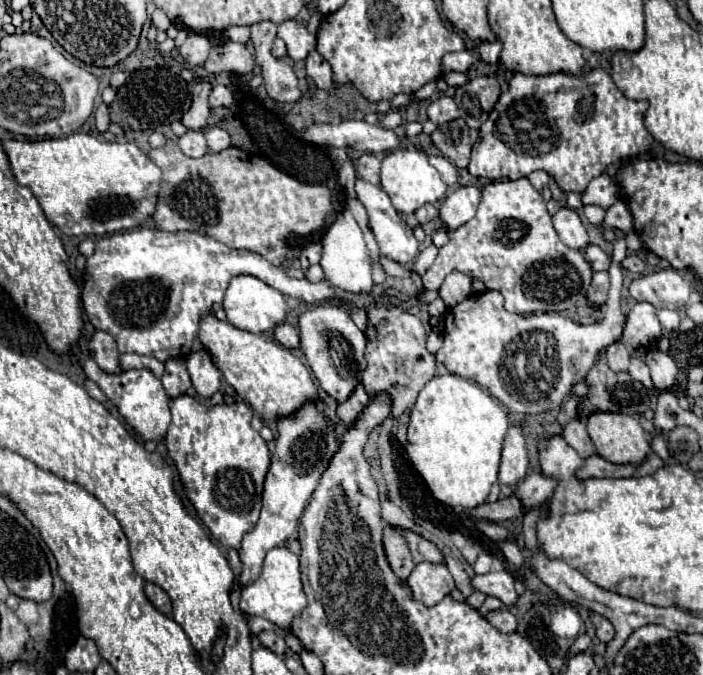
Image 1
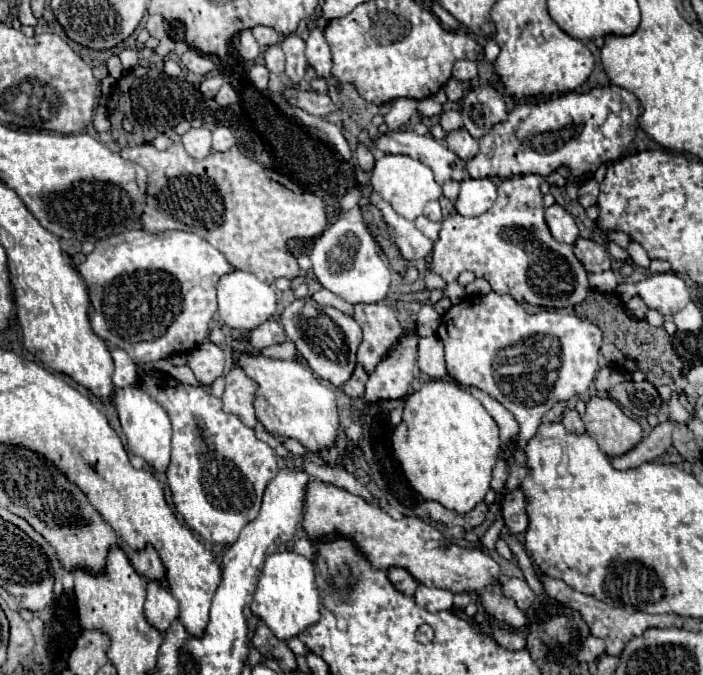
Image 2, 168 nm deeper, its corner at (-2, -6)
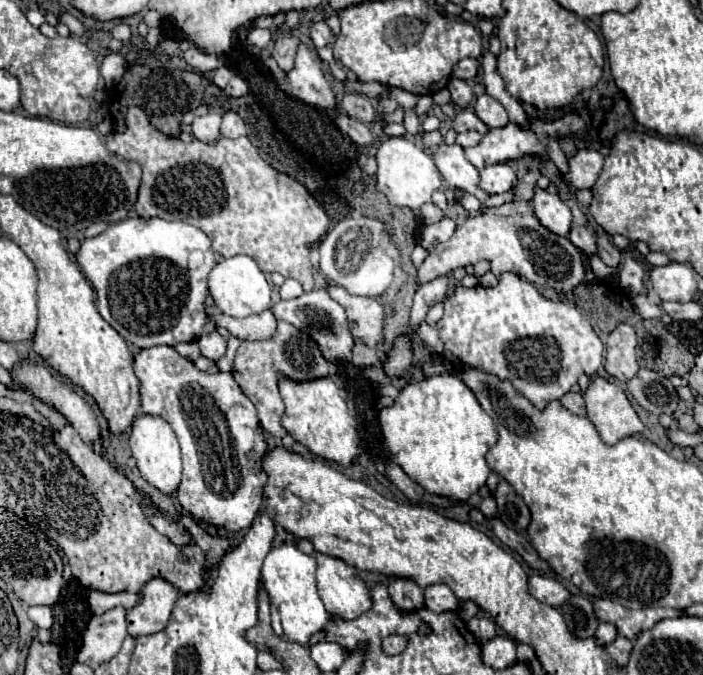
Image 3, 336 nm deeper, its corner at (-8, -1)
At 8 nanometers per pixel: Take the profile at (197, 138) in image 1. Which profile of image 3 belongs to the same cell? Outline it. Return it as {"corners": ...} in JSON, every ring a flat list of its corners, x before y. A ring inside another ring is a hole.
{"corners":[[208,112,206,116,198,116,192,122,192,134,200,140,200,142,216,142,220,138,220,124,222,124,222,116,218,112]]}

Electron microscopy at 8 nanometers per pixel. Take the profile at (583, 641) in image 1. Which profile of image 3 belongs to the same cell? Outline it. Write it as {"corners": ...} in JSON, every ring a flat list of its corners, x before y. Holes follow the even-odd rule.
{"corners":[[600,622,598,630,596,630,596,640,598,640,602,646,614,642,616,636,618,636,618,630,616,630,614,624,610,624,610,622]]}

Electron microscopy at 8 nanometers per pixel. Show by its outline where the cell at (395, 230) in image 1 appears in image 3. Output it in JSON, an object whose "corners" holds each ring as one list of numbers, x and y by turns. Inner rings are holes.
{"corners":[[442,218,440,222,422,228,420,244,422,244,426,250,432,250,436,244,446,242,446,238,450,238,450,236,454,234,454,230,456,230,456,222,454,222,452,218]]}

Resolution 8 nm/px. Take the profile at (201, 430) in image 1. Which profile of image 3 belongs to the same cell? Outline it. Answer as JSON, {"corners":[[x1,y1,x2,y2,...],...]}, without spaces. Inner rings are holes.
{"corners":[[152,346,134,354,134,372,140,378,142,392,142,414,154,414,170,422,182,450,184,472,178,488,178,500,186,512,194,518,206,520,214,526,224,526,228,532,248,528,260,510,262,490,266,474,262,470,262,458,268,452,262,428,258,424,256,406,242,392,230,372,202,372,192,360,180,356,172,346]]}

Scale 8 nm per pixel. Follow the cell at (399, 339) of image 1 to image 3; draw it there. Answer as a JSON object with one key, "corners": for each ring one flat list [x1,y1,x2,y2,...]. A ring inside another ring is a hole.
{"corners":[[328,286,326,292,346,310,346,316,350,318,352,336,376,348,382,342,384,306,374,298,352,296,342,286]]}

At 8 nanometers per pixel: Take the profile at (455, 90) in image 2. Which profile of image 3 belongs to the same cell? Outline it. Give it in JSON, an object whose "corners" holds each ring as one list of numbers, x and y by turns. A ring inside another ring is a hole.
{"corners":[[452,78,452,80,448,82,448,90,450,90,450,94,452,94,452,100,454,100,460,108,466,108,466,106,472,102,472,98,474,98,470,86,468,86,464,80,460,80,460,78]]}

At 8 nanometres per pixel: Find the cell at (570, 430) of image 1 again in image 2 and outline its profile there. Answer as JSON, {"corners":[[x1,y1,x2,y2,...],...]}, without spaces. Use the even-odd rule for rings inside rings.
{"corners":[[570,409,570,411,566,411,566,413,564,413,562,425,566,427,566,431,572,431,572,433,576,433,576,435,584,435,584,433,586,433,584,423,582,423,580,415,578,415,574,409]]}

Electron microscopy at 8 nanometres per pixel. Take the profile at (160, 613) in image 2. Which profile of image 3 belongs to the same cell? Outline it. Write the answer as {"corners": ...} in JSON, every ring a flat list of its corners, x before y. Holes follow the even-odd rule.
{"corners":[[152,578,140,594,142,600,128,612,128,634,146,636,164,630,178,590,162,578]]}

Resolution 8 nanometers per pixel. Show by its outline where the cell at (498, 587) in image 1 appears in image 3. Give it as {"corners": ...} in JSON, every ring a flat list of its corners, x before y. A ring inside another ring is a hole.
{"corners":[[532,576,530,594,550,606,560,606,562,602,566,602,570,598,568,588,560,580,550,578,550,576]]}

